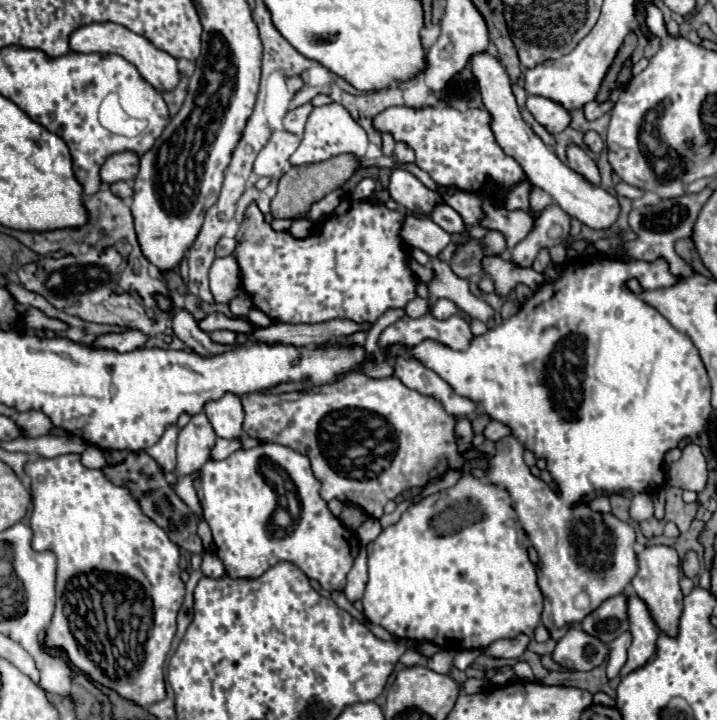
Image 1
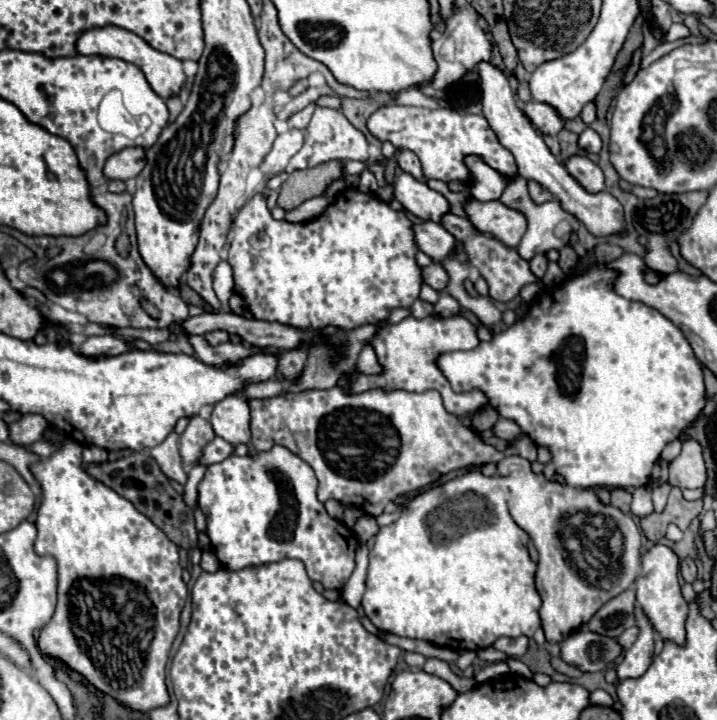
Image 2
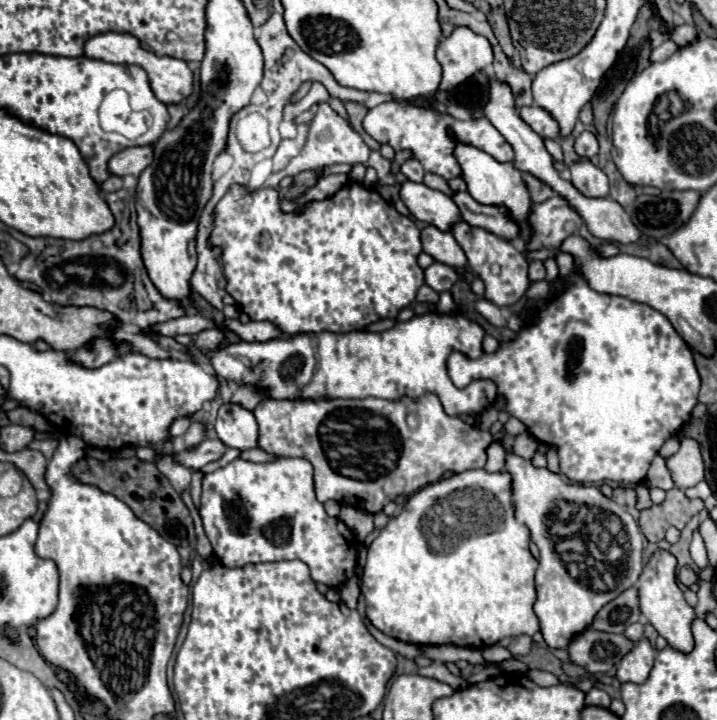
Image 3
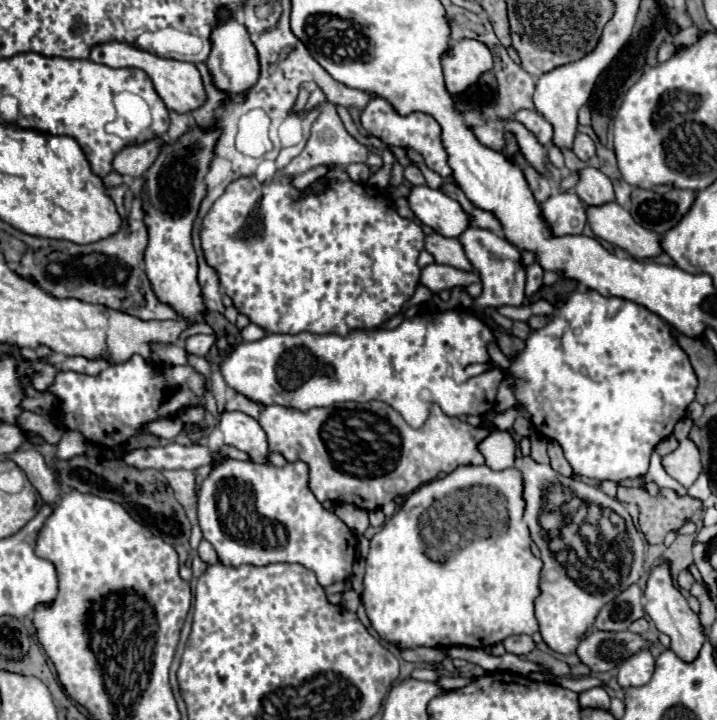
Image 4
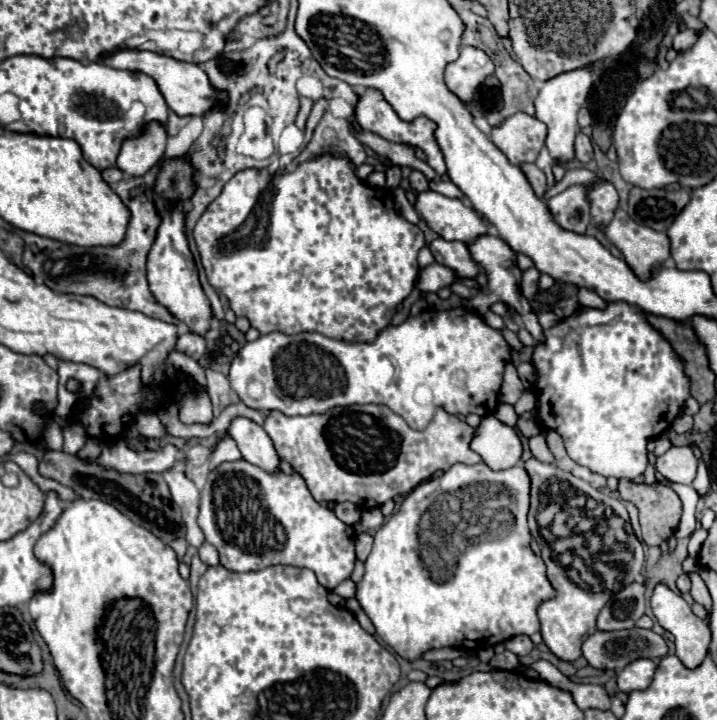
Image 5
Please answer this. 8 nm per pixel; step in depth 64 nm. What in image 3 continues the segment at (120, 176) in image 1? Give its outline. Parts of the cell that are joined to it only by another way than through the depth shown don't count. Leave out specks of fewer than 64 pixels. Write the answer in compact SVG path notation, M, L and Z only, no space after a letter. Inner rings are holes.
M134 146L114 154L108 162L108 170L116 176L130 174L138 178L148 164L152 164L152 146Z

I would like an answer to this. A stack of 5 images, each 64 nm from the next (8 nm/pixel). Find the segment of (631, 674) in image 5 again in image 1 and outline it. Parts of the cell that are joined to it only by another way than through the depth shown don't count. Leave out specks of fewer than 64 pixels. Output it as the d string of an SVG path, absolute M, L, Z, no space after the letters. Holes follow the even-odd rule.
M634 594L628 600L628 618L630 618L630 632L634 638L632 638L632 646L628 648L628 660L622 666L620 676L636 672L652 658L656 650L656 638L660 634L646 604Z

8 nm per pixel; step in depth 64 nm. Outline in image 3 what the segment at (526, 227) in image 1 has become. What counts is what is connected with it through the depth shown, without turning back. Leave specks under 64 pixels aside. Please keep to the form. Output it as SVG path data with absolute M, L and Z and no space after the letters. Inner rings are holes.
M452 192L452 200L458 204L464 222L484 228L484 230L488 230L496 236L508 238L508 240L514 240L518 236L518 232L510 234L510 224L514 224L514 222L508 218L504 208L482 206L476 200L472 200L472 196L468 192Z

